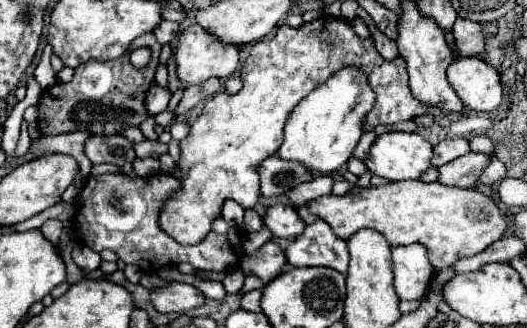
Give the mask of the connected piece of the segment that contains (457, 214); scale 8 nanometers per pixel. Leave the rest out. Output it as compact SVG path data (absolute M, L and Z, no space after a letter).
M420 179L398 181L398 183L388 183L388 185L382 185L382 187L368 187L356 197L328 195L328 197L320 197L316 201L310 201L310 211L314 215L318 215L320 219L324 219L340 239L348 239L358 229L370 227L370 229L380 231L392 247L422 243L422 245L428 247L430 261L436 269L450 267L460 257L468 257L468 255L476 255L476 253L484 251L490 243L498 241L506 233L506 219L504 219L502 211L498 209L498 205L488 195L480 193L474 187L460 189L460 187L442 185L438 181L436 183L424 183Z

